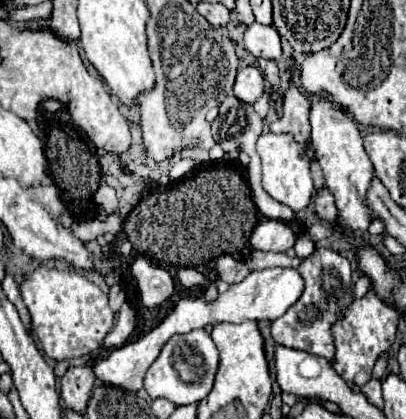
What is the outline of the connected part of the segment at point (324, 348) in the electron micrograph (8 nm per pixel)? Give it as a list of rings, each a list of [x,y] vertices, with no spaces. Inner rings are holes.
[[[316,248],[312,256],[300,262],[296,270],[304,280],[304,292],[300,300],[294,306],[290,306],[284,316],[272,322],[272,336],[282,346],[322,356],[330,364],[334,364],[336,348],[334,348],[332,326],[344,318],[348,306],[354,302],[354,292],[350,286],[350,274],[352,274],[350,262],[338,252]],[[330,284],[336,284],[336,286],[330,286]]]

